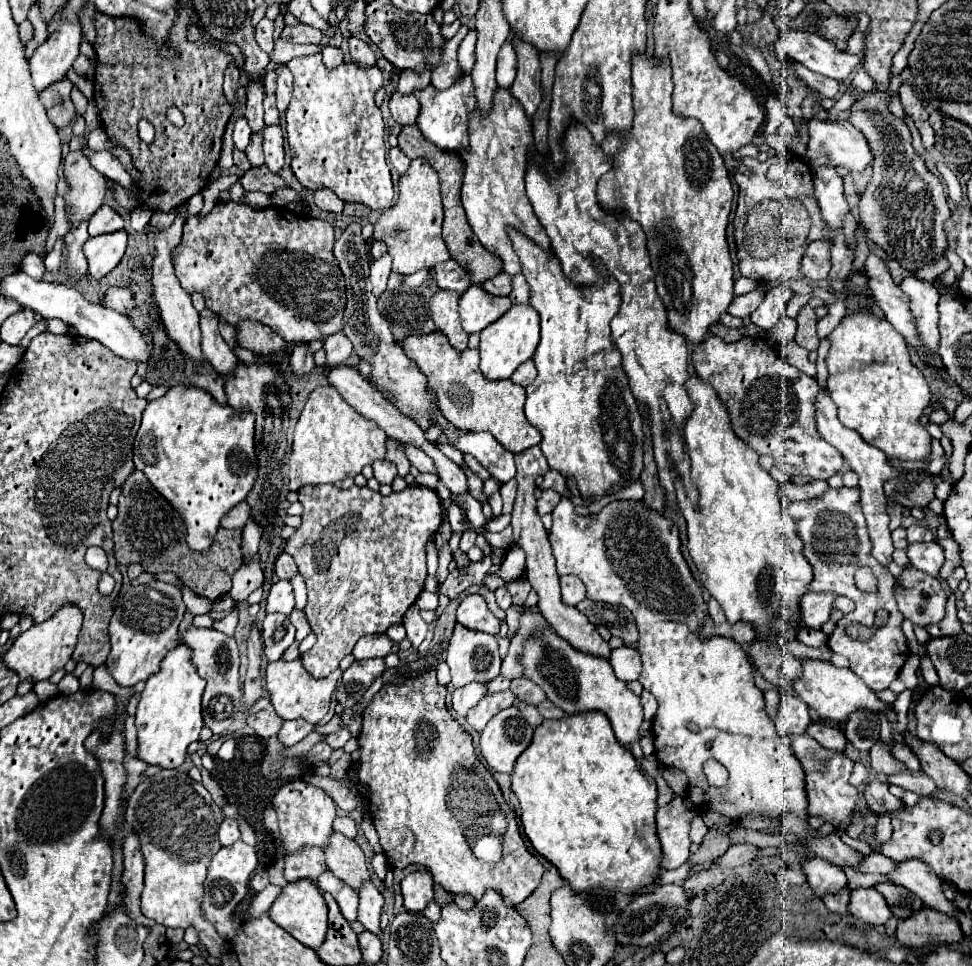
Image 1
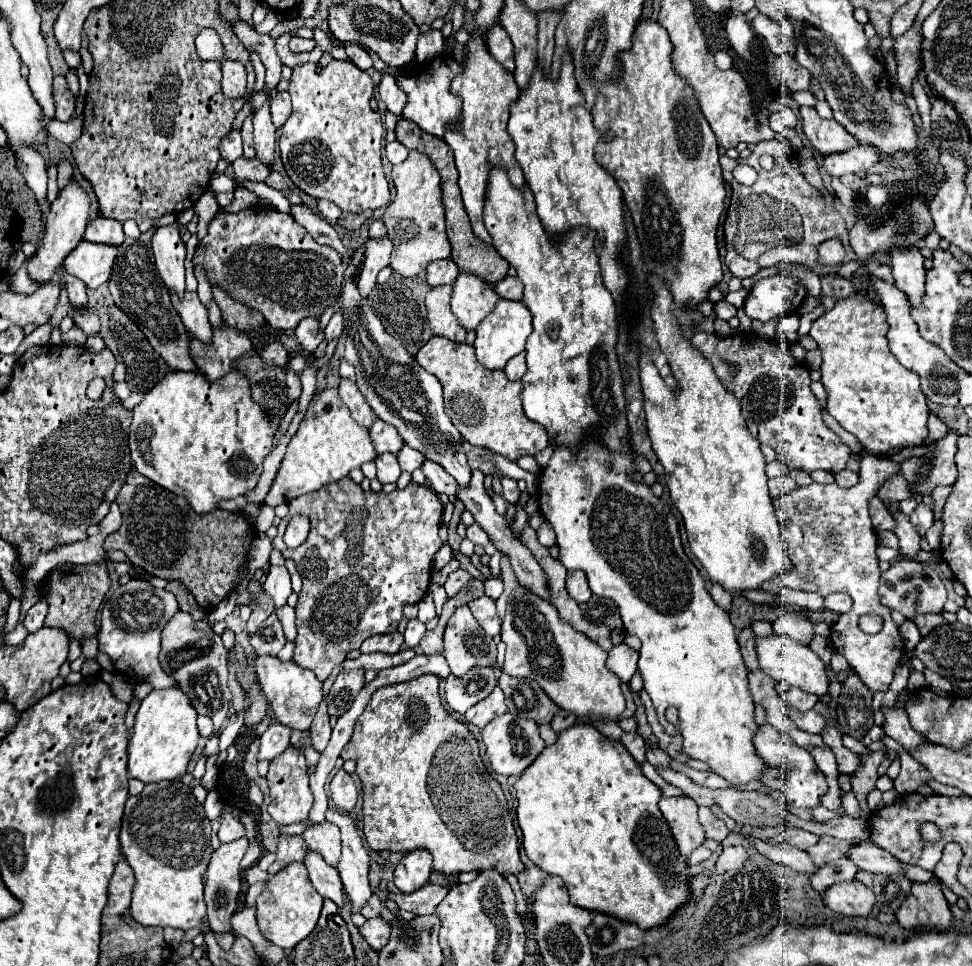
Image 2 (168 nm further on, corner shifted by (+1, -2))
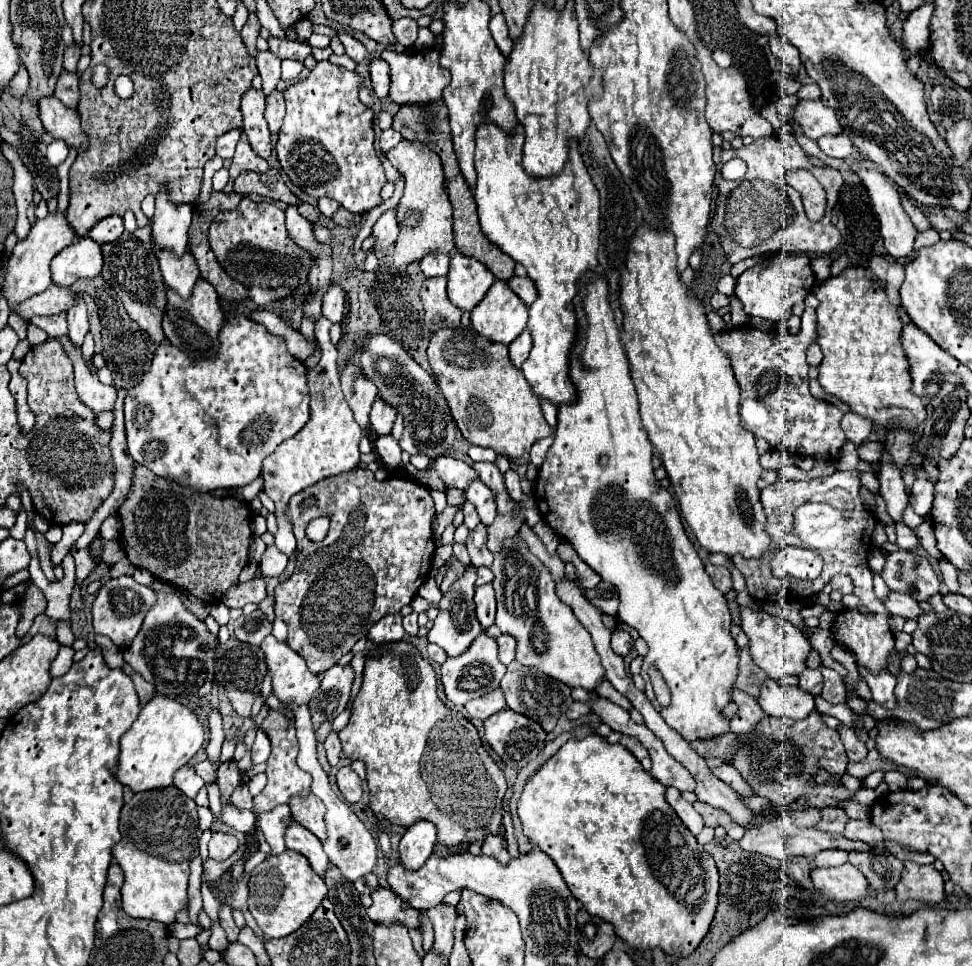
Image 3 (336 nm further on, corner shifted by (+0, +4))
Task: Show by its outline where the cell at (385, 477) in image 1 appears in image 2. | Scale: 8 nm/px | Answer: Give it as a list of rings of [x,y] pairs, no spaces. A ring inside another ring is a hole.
[[[381,454],[375,460],[377,464],[377,480],[381,484],[389,484],[389,482],[397,482],[401,470],[399,470],[399,462],[393,454]]]

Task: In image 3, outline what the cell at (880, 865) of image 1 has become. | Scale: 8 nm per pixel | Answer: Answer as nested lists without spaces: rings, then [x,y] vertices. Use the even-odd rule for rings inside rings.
[[[824,850],[816,854],[816,866],[840,866],[848,860],[848,852],[844,850]]]

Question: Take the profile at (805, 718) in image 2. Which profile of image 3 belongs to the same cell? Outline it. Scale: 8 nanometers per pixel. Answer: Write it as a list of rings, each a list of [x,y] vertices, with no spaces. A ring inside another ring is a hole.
[[[768,678],[762,686],[756,702],[766,716],[790,716],[794,720],[806,718],[814,710],[814,698],[798,686],[780,686],[776,680]]]

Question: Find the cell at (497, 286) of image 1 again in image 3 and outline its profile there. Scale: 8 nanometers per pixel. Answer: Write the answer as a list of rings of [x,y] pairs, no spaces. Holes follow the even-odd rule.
[[[514,276],[514,278],[508,280],[508,286],[522,298],[522,302],[526,306],[530,306],[538,298],[538,290],[536,290],[536,286],[534,286],[534,282],[530,278],[518,278],[518,276]]]

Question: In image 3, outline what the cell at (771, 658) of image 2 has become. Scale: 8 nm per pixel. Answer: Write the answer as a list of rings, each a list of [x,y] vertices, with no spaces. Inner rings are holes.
[[[748,606],[740,608],[742,630],[748,636],[748,650],[756,666],[760,666],[770,678],[780,680],[786,674],[800,674],[806,668],[806,656],[810,652],[810,642],[800,628],[796,628],[786,618],[768,614],[764,610],[752,610]]]

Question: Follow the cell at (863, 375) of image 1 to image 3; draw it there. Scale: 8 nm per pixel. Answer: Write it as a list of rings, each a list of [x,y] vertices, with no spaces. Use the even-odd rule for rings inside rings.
[[[848,266],[838,276],[818,282],[818,286],[814,288],[814,296],[820,302],[816,308],[818,316],[816,330],[818,330],[818,346],[824,354],[824,360],[818,366],[820,372],[818,380],[824,386],[824,390],[846,402],[852,408],[852,412],[872,422],[878,422],[880,426],[898,424],[904,428],[918,428],[926,420],[926,408],[920,402],[920,398],[910,392],[912,378],[900,342],[902,334],[900,306],[890,302],[884,288],[876,280],[870,280],[866,268],[862,266]]]

